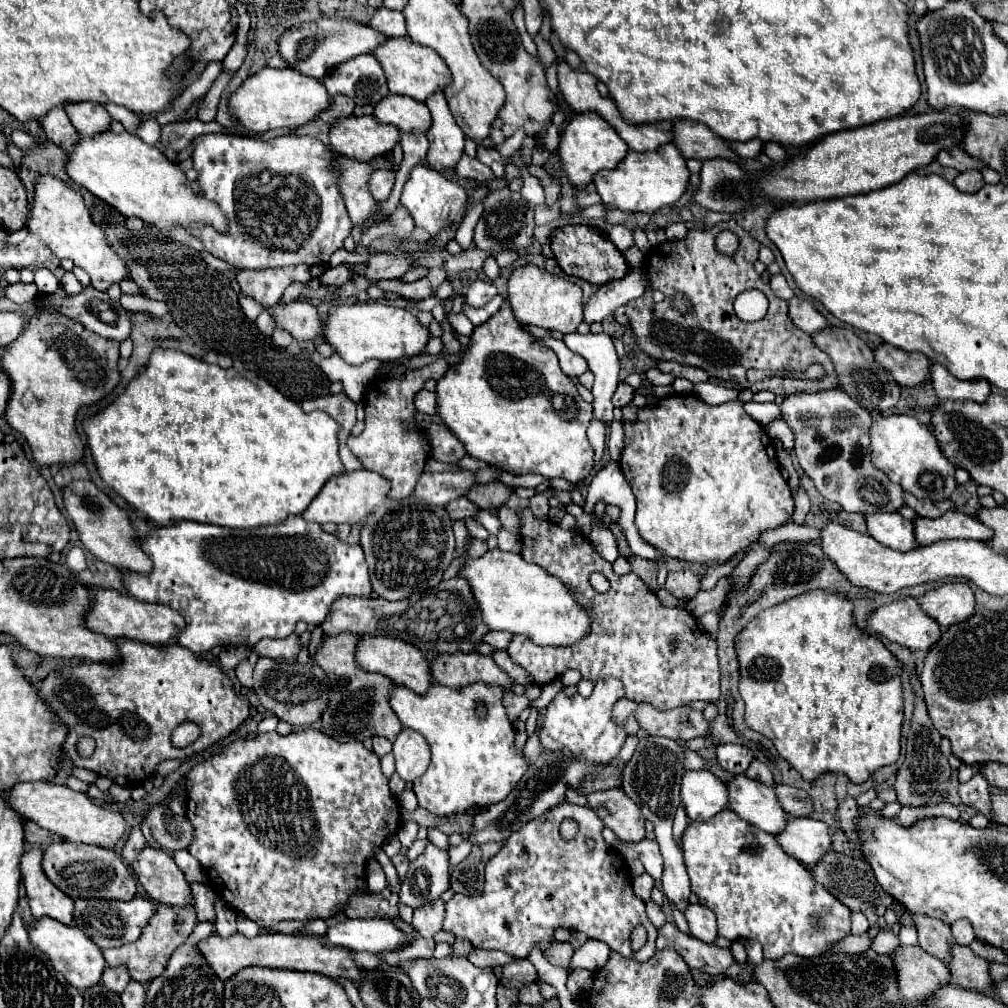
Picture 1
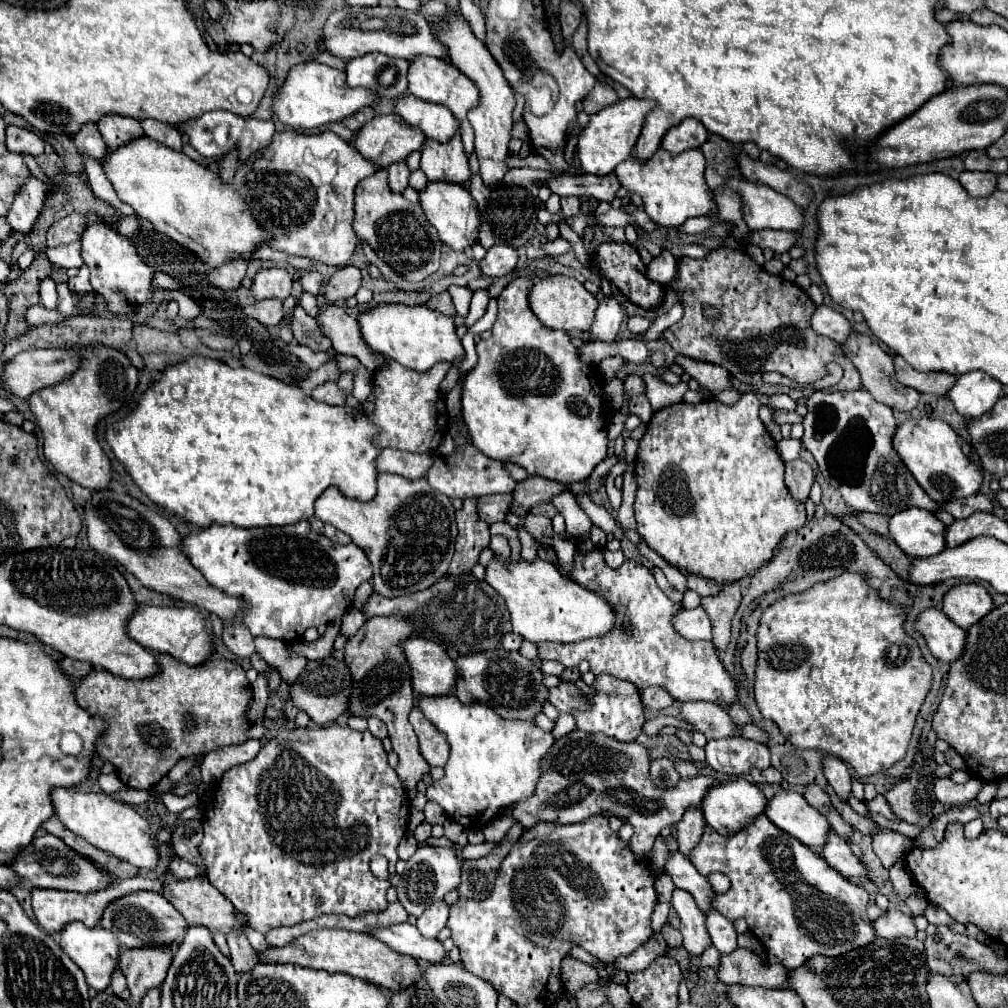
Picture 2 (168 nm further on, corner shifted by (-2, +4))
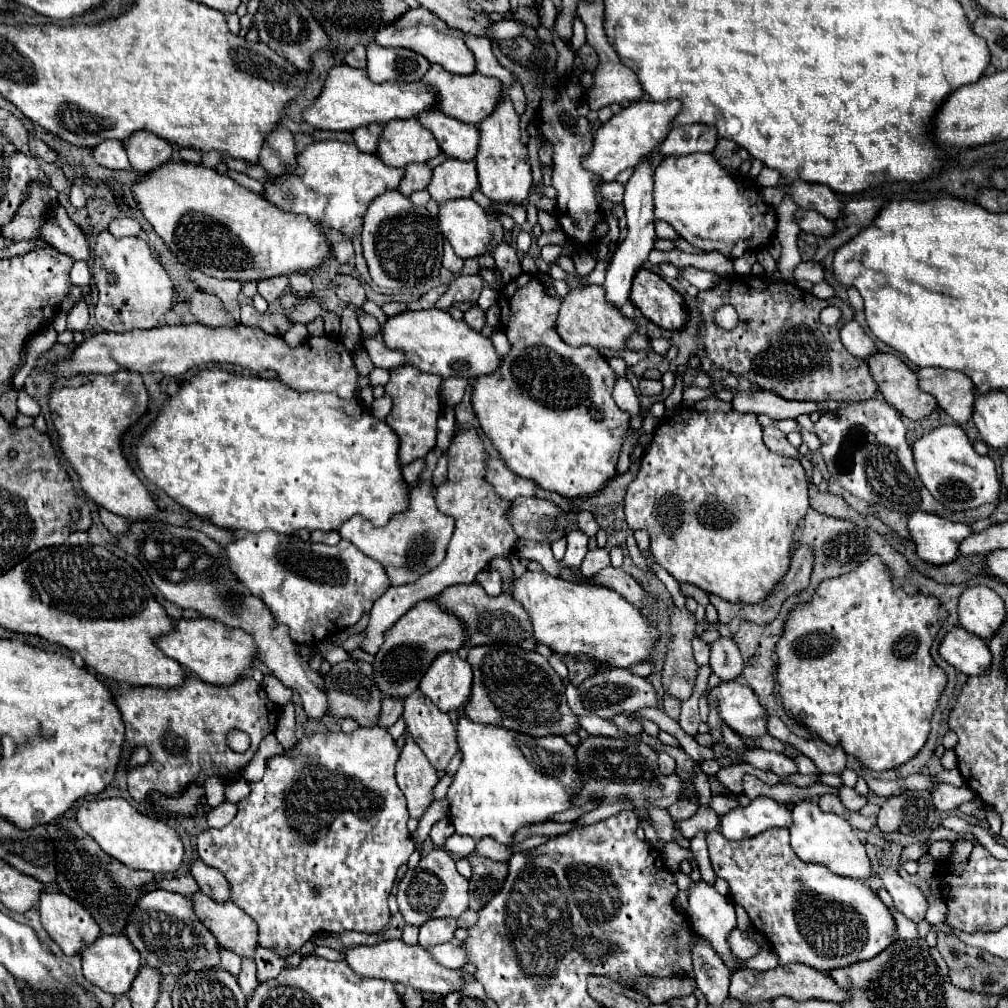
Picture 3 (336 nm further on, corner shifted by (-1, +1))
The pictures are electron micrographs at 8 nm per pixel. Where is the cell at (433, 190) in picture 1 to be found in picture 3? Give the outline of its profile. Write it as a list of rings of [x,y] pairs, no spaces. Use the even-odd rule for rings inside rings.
[[[471,197],[447,201],[445,205],[441,205],[439,207],[439,227],[461,259],[471,259],[471,257],[479,257],[485,253],[493,253],[495,247],[503,241],[503,225],[499,223],[499,219],[495,215],[485,213]]]

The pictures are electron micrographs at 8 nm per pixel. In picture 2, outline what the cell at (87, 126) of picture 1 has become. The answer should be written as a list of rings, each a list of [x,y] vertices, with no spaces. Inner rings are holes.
[[[104,114],[104,118],[96,122],[96,128],[108,148],[118,148],[138,136],[144,136],[138,120],[134,122],[134,118],[126,118],[120,114]]]

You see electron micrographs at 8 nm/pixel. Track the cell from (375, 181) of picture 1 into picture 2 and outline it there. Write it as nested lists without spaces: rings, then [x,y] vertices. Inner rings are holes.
[[[394,162],[392,166],[388,166],[388,184],[392,192],[402,192],[408,186],[408,176],[410,170],[406,168],[404,162]]]

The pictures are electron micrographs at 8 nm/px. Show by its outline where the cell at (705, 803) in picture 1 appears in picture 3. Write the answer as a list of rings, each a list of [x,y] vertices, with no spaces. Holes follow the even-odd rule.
[[[757,797],[747,807],[737,807],[721,817],[721,833],[727,839],[755,837],[767,829],[791,827],[791,811],[769,797]]]

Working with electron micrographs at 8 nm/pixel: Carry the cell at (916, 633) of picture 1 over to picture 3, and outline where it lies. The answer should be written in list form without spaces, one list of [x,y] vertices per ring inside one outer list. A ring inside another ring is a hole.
[[[955,627],[947,633],[939,653],[947,663],[965,675],[983,675],[989,671],[993,661],[987,643],[973,633],[967,633],[963,627]]]

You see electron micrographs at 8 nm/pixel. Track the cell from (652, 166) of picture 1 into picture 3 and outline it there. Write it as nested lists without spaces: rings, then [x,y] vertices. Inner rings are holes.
[[[691,153],[683,157],[665,157],[655,169],[653,185],[653,213],[655,219],[669,223],[683,239],[699,247],[705,253],[719,251],[727,259],[739,259],[747,251],[757,251],[767,247],[777,229],[777,215],[773,223],[773,207],[763,201],[761,189],[757,191],[751,181],[737,181],[725,167],[713,157],[713,153]]]

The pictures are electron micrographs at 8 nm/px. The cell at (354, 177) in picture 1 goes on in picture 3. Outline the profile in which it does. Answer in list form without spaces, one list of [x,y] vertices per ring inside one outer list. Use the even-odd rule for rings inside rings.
[[[399,191],[383,193],[369,205],[363,221],[361,243],[369,275],[379,287],[397,291],[413,289],[439,275],[443,235],[437,227],[437,221],[425,207],[415,207],[409,197],[403,197]]]

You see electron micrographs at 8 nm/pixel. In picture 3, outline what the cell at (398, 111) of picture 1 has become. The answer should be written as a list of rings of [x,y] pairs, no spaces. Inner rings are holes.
[[[441,111],[421,113],[421,123],[435,135],[441,151],[459,161],[473,161],[479,149],[479,127],[445,117]]]

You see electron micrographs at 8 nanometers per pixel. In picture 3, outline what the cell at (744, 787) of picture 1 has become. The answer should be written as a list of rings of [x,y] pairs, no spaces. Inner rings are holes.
[[[813,801],[797,803],[791,813],[793,813],[793,829],[789,829],[791,847],[803,861],[823,863],[841,877],[851,877],[851,879],[861,879],[861,881],[875,875],[871,859],[865,851],[865,845],[857,837],[855,829],[841,815],[823,813]]]

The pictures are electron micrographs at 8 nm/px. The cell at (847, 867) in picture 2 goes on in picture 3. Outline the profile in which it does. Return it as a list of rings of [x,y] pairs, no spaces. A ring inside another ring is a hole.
[[[879,867],[877,875],[879,875],[883,887],[891,893],[893,907],[897,911],[901,911],[905,917],[909,917],[915,923],[925,919],[929,901],[915,883],[907,883],[905,879],[901,879],[893,867]]]

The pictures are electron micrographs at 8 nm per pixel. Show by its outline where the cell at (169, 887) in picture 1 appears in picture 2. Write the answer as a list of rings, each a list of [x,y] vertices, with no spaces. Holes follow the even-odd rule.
[[[166,872],[164,876],[166,878],[164,878],[164,886],[162,886],[162,896],[174,904],[174,908],[184,916],[184,920],[188,924],[202,924],[202,926],[206,926],[212,932],[222,930],[224,934],[232,926],[240,926],[240,922],[234,918],[234,906],[232,906],[232,902],[226,900],[208,882],[208,878],[200,876],[200,878],[194,878],[194,880],[182,880],[182,878],[176,878],[172,872]]]

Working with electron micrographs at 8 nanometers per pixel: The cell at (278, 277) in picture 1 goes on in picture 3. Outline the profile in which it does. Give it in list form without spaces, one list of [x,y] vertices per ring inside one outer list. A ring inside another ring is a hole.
[[[271,277],[257,283],[257,291],[267,303],[275,303],[287,291],[287,287],[289,287],[289,277]]]

